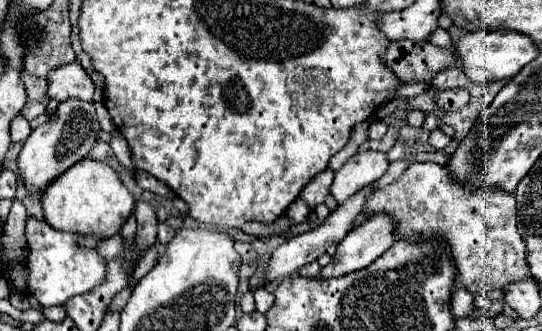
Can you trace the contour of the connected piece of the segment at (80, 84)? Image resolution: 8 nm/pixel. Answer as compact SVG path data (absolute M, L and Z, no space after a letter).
M76 62L64 64L60 68L54 68L48 72L48 96L64 102L68 98L78 98L78 100L92 100L92 80L84 72L84 68Z

